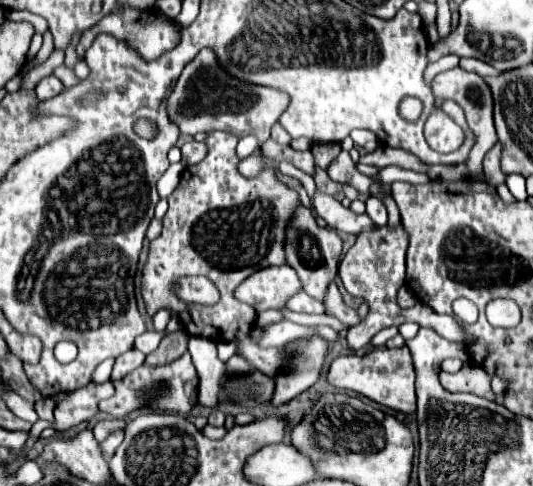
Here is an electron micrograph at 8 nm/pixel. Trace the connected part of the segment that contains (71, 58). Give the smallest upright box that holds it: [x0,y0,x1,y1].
[65,32,81,67]

